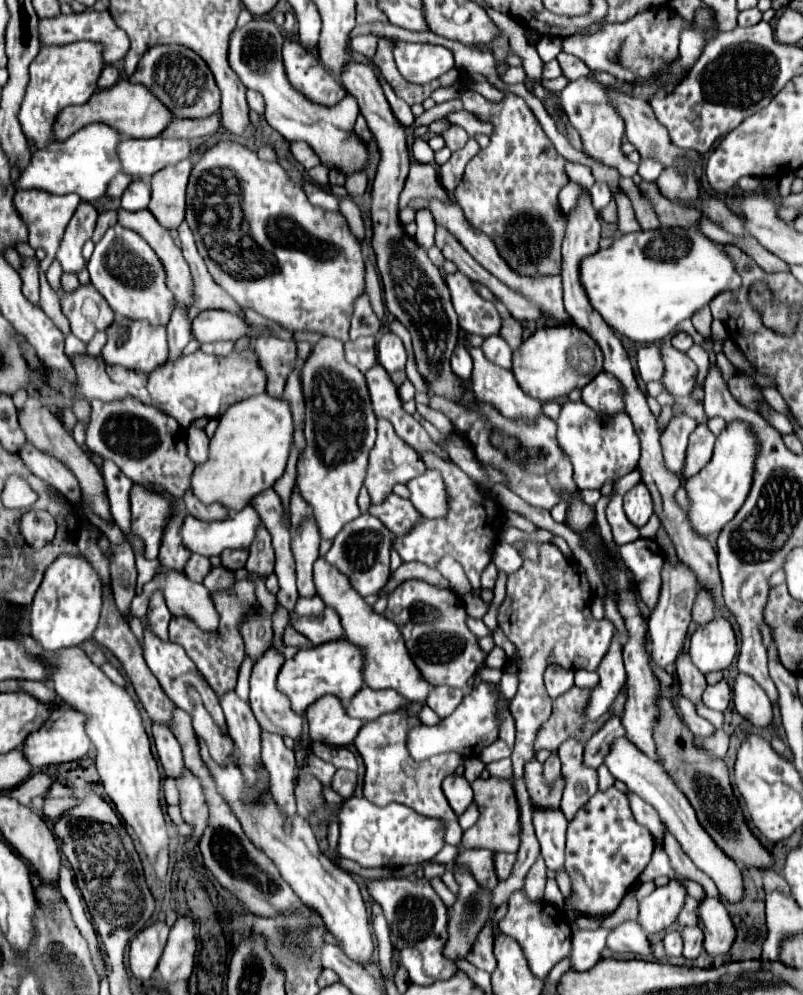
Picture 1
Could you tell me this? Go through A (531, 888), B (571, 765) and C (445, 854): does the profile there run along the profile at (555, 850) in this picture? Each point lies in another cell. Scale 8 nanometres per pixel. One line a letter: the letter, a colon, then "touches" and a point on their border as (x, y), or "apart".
A: touches (544, 862)
B: touches (563, 814)
C: apart

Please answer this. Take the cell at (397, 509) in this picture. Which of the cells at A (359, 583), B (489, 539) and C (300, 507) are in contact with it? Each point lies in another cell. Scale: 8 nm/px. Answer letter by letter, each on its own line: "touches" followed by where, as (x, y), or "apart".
A: touches (382, 523)
B: touches (409, 530)
C: apart

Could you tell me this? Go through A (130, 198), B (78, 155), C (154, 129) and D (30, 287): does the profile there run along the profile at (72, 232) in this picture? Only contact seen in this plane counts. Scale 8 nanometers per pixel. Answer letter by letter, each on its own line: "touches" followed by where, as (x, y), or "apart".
A: apart
B: touches (88, 201)
C: apart
D: apart

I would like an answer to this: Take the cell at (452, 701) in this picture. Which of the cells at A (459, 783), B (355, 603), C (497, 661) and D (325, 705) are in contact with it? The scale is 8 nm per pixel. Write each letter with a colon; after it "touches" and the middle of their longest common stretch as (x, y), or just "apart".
A: apart
B: touches (427, 696)
C: apart
D: apart

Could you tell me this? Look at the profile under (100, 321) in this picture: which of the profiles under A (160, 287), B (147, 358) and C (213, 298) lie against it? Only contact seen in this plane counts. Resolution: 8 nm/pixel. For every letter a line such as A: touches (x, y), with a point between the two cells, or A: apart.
A: touches (103, 298)
B: touches (111, 324)
C: apart

